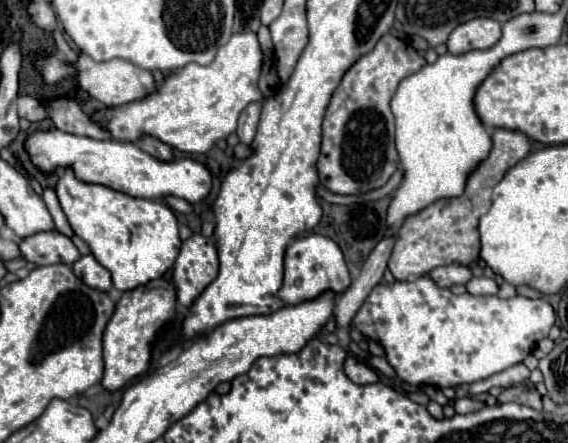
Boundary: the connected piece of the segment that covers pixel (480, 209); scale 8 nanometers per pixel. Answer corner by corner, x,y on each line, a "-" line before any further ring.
495,129
493,135
493,147
487,159
483,159
469,175
465,193
461,197
451,199
439,199
431,203
429,207
421,209
415,215
409,215
403,225
399,227
395,247
389,259
389,269
395,275
397,281
407,281
409,277
421,277
427,275
431,269
441,265
465,265
469,267
479,257
479,231
477,231
477,219
483,215
489,207
489,193
491,189
501,181
507,167
513,167
517,161
521,161
529,153
529,139
523,133
507,131
507,129

